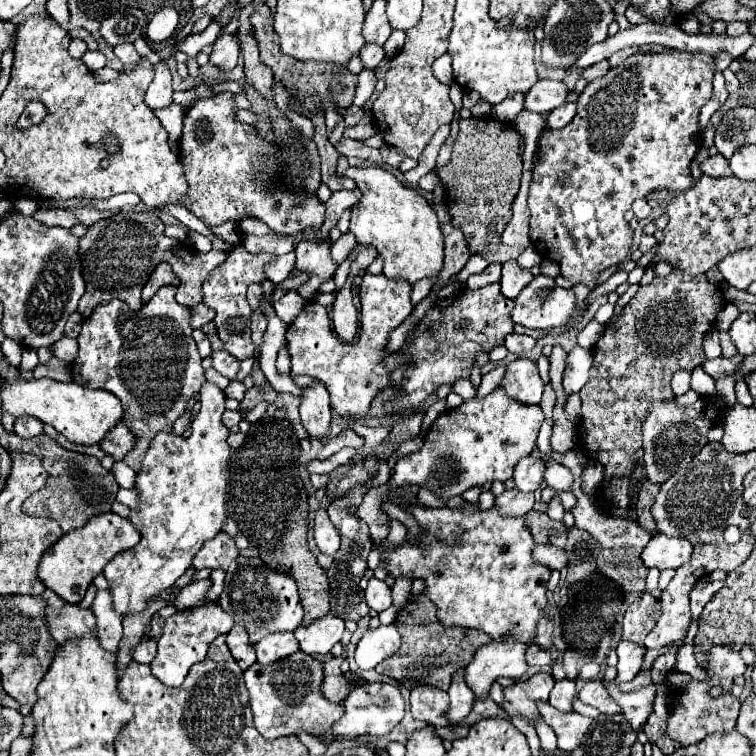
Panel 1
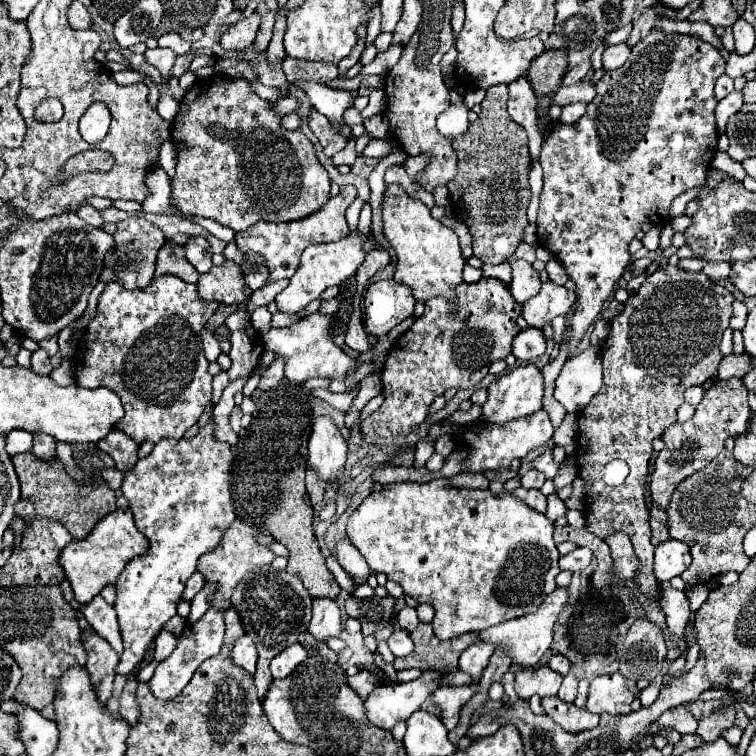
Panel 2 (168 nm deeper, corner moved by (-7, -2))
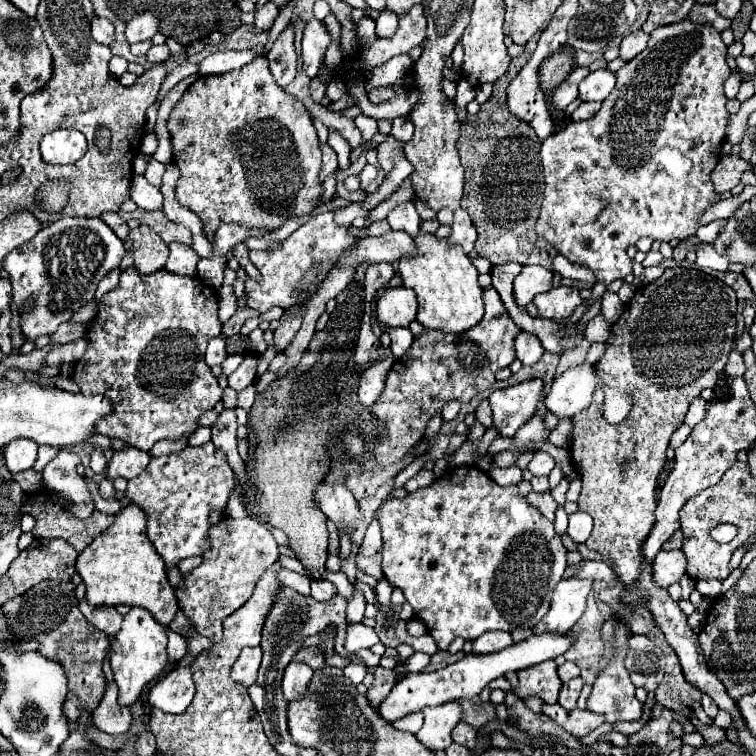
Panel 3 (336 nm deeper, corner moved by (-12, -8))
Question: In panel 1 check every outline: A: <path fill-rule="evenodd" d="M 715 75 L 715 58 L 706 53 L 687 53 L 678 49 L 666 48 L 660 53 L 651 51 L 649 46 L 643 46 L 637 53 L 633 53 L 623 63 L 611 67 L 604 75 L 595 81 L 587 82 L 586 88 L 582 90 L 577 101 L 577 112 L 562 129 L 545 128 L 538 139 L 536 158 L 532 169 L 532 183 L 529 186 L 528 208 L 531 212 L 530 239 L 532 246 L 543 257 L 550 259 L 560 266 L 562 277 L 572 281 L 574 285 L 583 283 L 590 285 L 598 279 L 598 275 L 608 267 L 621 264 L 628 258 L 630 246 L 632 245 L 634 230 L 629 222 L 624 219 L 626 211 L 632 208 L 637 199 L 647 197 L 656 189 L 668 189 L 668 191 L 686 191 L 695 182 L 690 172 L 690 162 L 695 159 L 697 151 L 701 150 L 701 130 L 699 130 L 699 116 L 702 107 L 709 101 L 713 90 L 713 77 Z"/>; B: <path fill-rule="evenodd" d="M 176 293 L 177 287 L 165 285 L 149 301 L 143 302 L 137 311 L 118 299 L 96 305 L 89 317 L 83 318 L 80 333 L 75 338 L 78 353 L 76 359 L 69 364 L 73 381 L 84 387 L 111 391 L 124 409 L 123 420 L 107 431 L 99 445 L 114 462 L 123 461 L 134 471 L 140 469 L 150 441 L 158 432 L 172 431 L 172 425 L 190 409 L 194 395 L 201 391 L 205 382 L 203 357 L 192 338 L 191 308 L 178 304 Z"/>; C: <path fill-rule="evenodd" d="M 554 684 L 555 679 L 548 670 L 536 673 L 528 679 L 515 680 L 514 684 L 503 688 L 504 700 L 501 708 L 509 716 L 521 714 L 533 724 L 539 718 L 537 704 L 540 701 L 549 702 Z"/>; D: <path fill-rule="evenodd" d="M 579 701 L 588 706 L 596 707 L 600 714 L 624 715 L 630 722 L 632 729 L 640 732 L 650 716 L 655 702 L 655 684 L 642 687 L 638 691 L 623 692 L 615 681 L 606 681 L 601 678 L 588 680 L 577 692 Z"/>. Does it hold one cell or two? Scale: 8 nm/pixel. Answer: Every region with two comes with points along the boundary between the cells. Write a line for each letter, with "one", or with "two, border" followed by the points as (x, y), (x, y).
A: one
B: two, border (123, 420), (135, 437), (133, 447), (122, 458), (123, 460)
C: one
D: two, border (600, 679), (600, 682), (620, 707), (621, 712)

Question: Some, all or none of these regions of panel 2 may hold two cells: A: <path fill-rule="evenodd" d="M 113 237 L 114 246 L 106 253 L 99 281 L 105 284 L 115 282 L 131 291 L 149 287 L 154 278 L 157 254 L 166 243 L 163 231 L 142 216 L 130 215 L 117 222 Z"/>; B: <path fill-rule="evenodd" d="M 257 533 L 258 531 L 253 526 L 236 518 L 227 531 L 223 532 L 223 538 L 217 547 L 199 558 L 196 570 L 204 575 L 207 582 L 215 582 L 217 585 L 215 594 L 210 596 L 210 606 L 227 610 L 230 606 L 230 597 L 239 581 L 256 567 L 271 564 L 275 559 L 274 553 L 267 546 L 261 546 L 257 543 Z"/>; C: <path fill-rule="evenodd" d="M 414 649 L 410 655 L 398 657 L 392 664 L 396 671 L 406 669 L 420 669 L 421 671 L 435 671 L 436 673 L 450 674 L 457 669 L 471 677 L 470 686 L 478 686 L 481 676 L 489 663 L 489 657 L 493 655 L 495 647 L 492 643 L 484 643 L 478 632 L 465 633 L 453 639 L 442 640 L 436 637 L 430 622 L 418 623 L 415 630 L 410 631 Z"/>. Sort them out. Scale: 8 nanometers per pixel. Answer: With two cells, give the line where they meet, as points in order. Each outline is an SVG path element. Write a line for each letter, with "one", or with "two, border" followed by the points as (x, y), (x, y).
A: one
B: one
C: two, border (481, 640), (472, 643), (458, 657), (458, 668)

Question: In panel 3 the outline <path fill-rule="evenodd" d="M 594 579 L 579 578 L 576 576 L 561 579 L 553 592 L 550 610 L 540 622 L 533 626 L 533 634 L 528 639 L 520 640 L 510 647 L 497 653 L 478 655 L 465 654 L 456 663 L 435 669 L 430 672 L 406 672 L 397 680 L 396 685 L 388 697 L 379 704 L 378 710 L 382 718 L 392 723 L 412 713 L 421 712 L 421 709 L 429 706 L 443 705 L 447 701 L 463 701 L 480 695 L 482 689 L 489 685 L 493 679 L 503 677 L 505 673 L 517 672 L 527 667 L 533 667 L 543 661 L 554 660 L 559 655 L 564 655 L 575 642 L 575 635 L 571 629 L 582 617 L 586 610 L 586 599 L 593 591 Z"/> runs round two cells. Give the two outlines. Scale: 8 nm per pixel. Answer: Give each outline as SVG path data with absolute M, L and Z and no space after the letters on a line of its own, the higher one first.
M571 576L561 579L554 589L550 610L533 626L533 634L571 630L586 610L586 599L593 588L594 579L591 578Z
M571 630L566 633L539 633L531 634L528 639L520 640L510 647L497 653L478 655L465 654L456 663L435 669L430 672L406 672L397 680L396 685L388 697L379 704L378 710L382 718L392 723L412 713L421 712L421 709L429 706L443 705L447 701L463 701L480 695L482 689L489 685L493 679L503 677L505 673L517 672L527 667L533 667L543 661L554 660L559 655L564 655L575 642L575 635Z

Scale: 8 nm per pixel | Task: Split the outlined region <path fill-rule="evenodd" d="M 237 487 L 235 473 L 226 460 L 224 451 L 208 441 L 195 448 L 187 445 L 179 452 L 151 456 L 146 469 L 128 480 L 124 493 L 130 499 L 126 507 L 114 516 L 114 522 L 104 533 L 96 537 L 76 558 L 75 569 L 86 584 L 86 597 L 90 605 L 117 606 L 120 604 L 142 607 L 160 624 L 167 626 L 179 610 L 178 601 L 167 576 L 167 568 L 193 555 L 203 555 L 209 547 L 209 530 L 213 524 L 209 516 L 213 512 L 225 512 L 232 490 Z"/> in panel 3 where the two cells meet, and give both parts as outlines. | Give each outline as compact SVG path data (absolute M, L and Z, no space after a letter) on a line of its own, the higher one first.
M208 441L198 448L187 445L176 453L151 456L146 469L138 477L128 480L124 495L132 504L139 505L146 512L149 541L154 544L166 568L171 568L171 566L178 566L179 562L185 558L203 555L208 549L209 530L213 528L213 524L209 522L209 516L213 512L225 512L235 487L237 487L235 473L228 464L224 451L217 449L214 443Z
M130 502L114 516L114 522L96 537L76 558L75 569L86 584L90 605L142 607L160 624L167 626L179 610L178 601L167 576L166 564L149 541L146 512Z

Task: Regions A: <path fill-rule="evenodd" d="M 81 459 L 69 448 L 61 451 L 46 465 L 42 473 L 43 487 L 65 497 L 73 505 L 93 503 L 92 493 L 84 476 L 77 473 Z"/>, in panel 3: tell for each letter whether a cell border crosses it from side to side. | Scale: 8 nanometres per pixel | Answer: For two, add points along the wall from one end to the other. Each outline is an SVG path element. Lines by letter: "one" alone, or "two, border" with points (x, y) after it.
A: one

